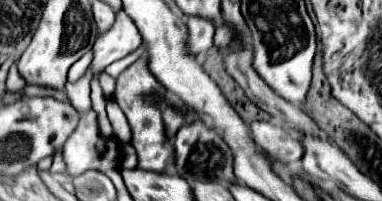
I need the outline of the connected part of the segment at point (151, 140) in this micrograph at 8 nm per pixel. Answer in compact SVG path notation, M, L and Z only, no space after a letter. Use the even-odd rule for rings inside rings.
M142 58L120 74L116 80L115 89L113 99L126 114L128 124L132 128L132 146L138 152L138 168L152 170L152 172L164 172L166 166L172 162L172 146L166 138L162 114L160 114L160 102L166 96L166 90L152 76L152 72L148 70L148 62Z

